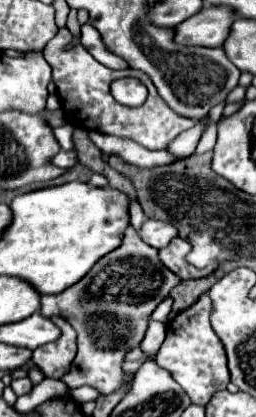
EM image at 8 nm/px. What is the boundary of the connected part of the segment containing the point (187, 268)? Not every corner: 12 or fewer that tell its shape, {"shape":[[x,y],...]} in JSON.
{"shape":[[177,236],[159,258],[183,280],[205,278],[217,270],[211,264],[203,270],[191,266],[185,256],[191,250],[187,240]]}

